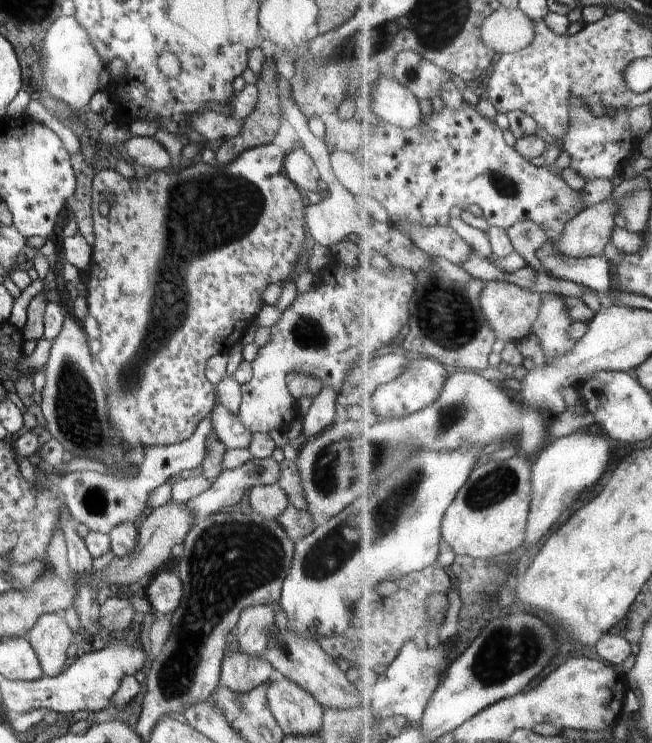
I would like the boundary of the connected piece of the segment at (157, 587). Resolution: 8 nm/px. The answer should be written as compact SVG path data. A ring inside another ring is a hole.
M161 568L149 582L145 594L155 613L171 614L180 604L183 595L182 581L173 570Z

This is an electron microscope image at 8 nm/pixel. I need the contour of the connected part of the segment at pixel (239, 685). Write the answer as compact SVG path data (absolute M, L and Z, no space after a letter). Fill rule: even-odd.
M238 648L238 651L230 655L226 653L222 660L220 685L232 692L250 692L274 678L276 670L263 655L253 656Z

